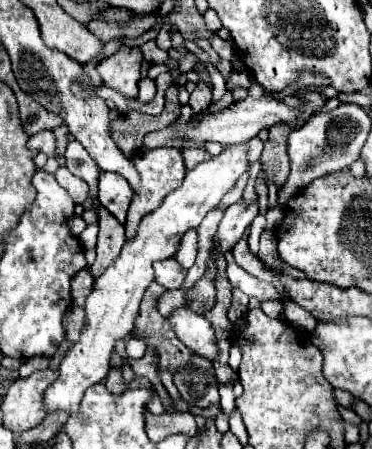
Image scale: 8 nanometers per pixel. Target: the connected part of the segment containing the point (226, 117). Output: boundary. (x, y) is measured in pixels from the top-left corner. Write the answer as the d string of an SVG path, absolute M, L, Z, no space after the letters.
M247 97L243 101L237 101L233 105L229 105L227 109L223 111L217 111L213 115L207 115L197 127L191 127L189 123L183 123L179 127L179 135L183 139L191 139L195 143L203 143L203 141L217 141L221 143L223 147L227 145L237 145L237 143L243 143L243 141L249 141L253 139L255 135L259 135L259 131L263 129L269 129L271 125L289 125L289 127L295 127L297 123L301 123L303 119L303 113L299 109L293 109L293 107L287 107L283 101L279 99L271 99L271 97L259 97L259 99L253 99L253 97Z

